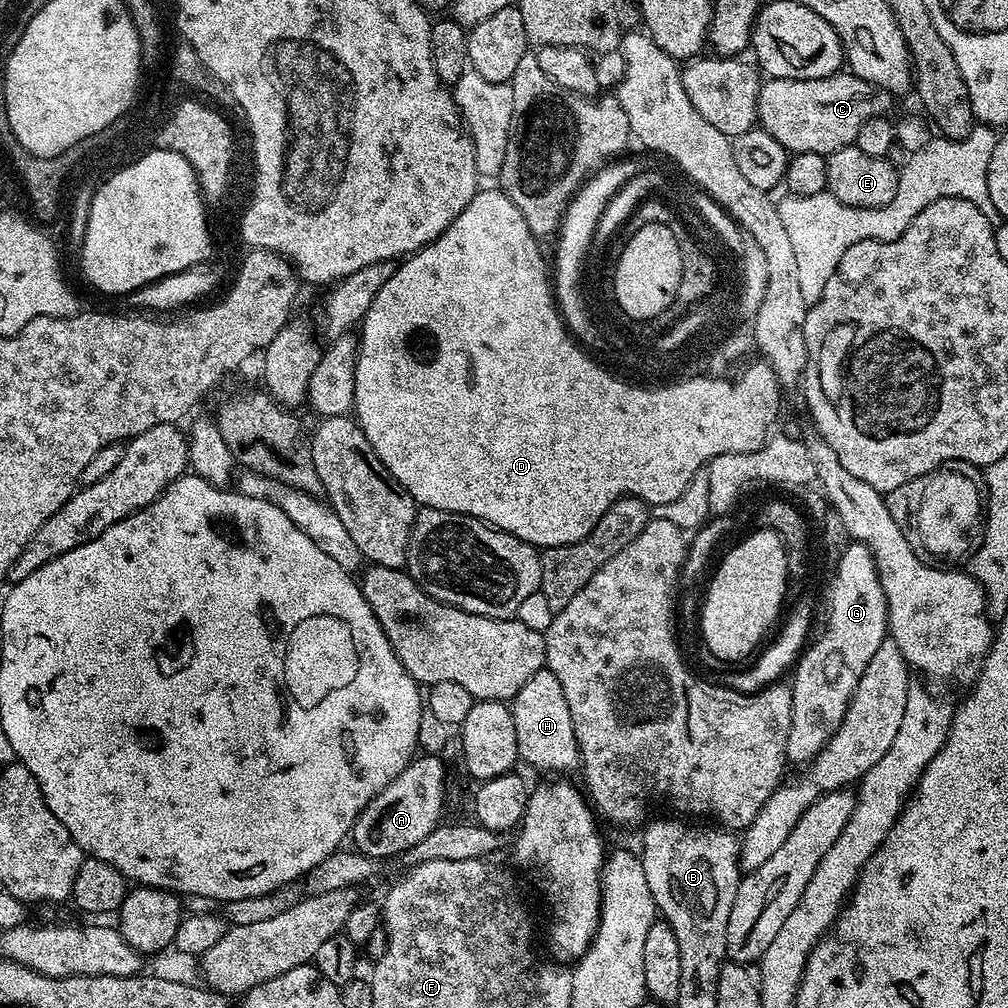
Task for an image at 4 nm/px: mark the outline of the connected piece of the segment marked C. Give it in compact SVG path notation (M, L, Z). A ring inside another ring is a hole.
M848 70L809 80L768 78L760 86L756 118L759 127L764 128L770 138L778 138L789 154L813 152L826 158L834 150L855 144L863 124L887 113L888 100L889 93L880 91Z

